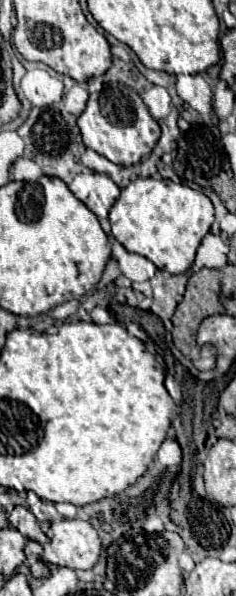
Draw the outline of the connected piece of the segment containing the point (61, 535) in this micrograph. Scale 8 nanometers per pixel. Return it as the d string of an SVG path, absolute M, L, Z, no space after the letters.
M60 519L60 521L54 521L50 525L46 535L48 535L50 547L52 547L50 563L62 565L62 567L70 567L70 569L92 569L98 563L103 548L96 529L88 521L82 521L82 519Z

